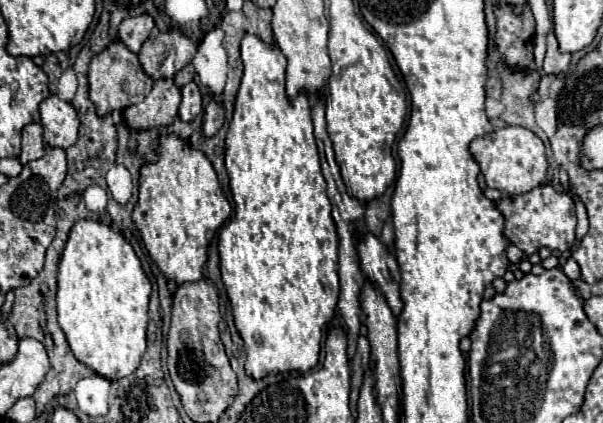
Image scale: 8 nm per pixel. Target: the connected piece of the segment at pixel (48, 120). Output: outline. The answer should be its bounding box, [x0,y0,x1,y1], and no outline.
[41,95,79,149]

